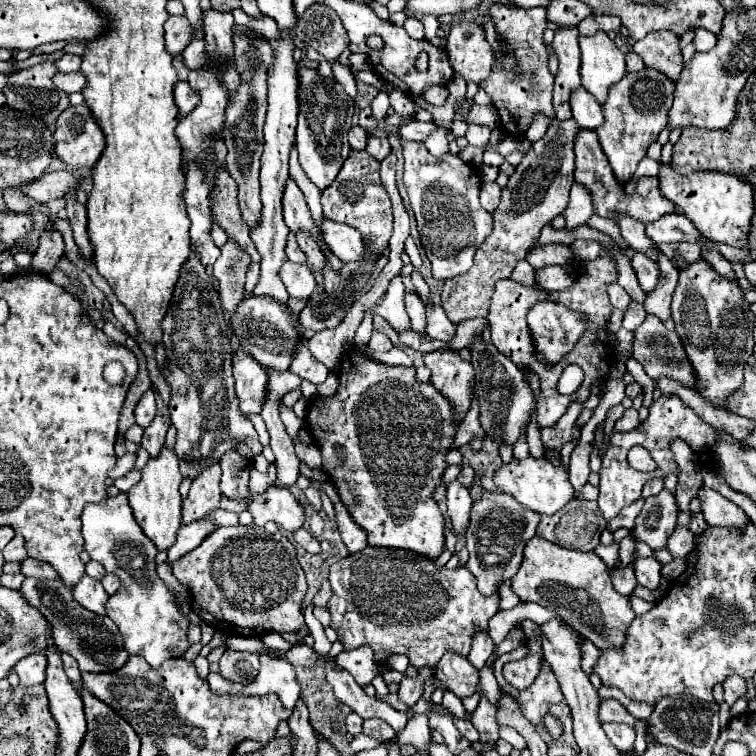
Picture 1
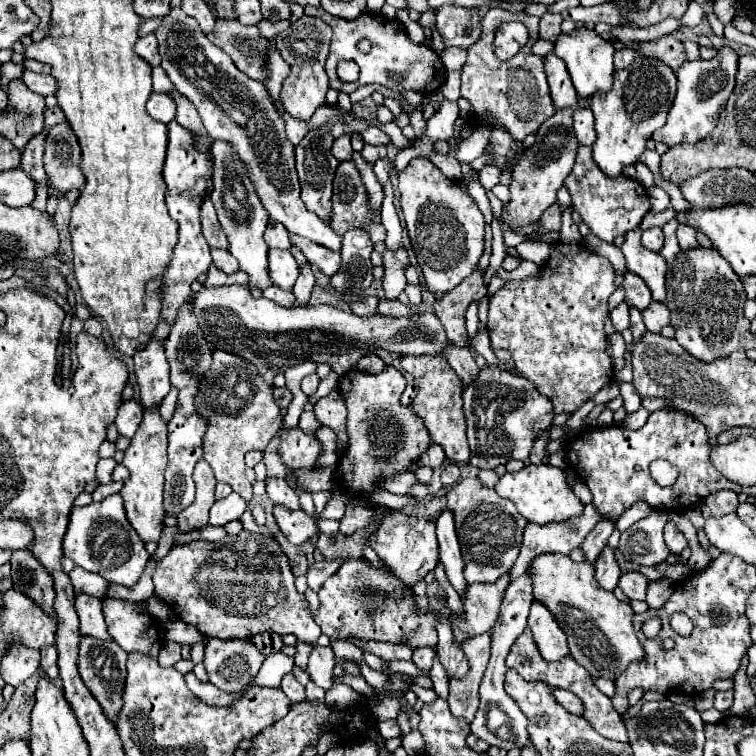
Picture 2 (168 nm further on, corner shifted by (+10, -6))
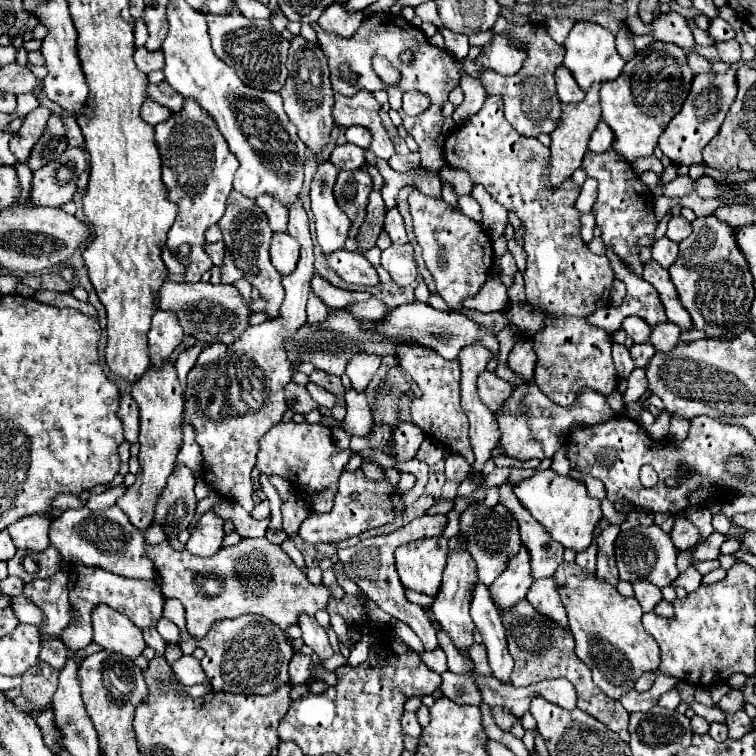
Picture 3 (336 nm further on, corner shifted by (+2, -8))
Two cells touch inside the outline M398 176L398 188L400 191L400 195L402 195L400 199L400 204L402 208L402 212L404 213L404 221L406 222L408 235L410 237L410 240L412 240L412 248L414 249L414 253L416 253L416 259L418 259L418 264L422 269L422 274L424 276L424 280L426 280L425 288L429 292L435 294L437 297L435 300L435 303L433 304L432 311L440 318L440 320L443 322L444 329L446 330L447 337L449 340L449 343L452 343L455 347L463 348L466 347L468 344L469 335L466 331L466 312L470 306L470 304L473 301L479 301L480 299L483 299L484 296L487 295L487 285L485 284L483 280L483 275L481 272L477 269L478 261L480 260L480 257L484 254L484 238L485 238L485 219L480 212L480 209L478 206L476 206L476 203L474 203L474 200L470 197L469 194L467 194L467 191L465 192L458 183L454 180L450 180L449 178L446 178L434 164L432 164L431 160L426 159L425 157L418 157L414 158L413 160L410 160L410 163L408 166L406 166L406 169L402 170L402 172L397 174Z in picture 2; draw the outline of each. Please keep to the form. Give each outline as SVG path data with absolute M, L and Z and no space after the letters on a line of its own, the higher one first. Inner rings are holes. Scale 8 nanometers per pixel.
M425 157L410 160L397 176L404 221L426 280L425 288L436 297L442 297L475 273L485 249L484 216L467 191L446 178Z
M476 269L471 277L465 278L454 290L437 297L432 311L443 322L449 343L463 348L468 344L466 312L473 301L483 299L488 293L483 275Z

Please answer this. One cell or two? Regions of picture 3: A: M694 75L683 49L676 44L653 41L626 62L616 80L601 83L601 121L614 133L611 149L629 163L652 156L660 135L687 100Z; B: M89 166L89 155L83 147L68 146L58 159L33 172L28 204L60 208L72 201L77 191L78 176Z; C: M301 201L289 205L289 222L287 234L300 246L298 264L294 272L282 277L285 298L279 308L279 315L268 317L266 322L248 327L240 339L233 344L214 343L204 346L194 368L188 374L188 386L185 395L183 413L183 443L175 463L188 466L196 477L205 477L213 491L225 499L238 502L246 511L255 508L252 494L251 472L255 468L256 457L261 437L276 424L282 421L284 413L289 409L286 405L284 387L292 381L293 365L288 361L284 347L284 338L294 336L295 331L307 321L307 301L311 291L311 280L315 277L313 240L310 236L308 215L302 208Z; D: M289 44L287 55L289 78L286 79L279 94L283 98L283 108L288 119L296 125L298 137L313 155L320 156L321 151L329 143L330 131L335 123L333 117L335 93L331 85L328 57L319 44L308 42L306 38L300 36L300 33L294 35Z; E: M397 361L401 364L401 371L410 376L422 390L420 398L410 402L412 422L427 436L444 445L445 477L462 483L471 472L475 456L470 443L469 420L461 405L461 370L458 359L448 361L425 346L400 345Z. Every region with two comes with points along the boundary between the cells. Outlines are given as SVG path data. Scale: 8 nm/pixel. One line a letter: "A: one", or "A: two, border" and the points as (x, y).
A: one
B: one
C: two, border (183, 421), (185, 420), (194, 431), (195, 442), (200, 448), (202, 475)
D: one
E: two, border (446, 450), (451, 450), (461, 455), (470, 465)

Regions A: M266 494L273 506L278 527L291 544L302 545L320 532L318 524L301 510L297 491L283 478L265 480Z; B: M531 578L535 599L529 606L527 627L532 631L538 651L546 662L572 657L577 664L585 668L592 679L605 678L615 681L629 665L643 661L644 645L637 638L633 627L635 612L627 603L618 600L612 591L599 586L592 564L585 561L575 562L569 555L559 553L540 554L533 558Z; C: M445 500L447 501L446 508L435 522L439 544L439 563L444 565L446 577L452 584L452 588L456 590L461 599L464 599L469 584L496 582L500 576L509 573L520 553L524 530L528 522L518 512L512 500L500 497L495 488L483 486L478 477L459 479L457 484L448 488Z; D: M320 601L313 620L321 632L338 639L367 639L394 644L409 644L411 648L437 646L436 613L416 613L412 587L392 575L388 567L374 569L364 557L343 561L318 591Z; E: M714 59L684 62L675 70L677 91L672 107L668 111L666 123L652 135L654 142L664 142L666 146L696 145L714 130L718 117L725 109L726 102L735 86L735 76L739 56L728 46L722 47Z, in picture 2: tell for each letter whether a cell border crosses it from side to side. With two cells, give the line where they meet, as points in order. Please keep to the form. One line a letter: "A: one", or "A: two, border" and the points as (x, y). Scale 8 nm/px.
A: two, border (274, 505), (279, 504), (290, 510), (300, 510)
B: two, border (534, 599), (541, 601), (551, 612), (563, 632), (568, 653), (571, 656)
C: two, border (445, 508), (452, 514), (457, 542), (463, 557), (463, 575), (469, 583)
D: one
E: one

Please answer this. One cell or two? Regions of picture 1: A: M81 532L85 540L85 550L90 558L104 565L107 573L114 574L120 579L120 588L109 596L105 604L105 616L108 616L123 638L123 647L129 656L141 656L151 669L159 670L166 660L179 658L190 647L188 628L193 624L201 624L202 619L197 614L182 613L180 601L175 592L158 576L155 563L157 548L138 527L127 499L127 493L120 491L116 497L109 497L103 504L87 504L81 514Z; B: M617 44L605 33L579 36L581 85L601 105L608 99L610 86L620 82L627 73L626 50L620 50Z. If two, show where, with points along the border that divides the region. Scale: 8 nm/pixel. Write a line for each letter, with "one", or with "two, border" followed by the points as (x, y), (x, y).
A: one
B: one

